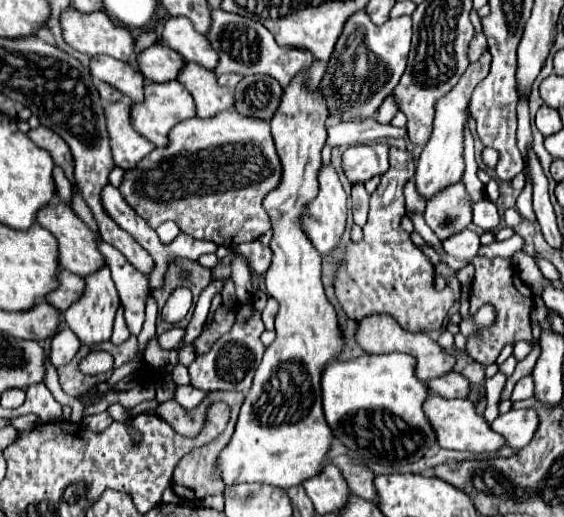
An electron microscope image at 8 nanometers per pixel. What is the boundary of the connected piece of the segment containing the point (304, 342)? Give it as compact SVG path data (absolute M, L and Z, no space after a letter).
M303 70L289 82L289 86L283 88L283 98L279 102L275 116L271 118L271 134L283 164L281 184L273 192L269 192L269 196L263 200L265 210L269 212L273 222L273 240L271 240L273 264L269 272L265 274L265 284L267 284L269 296L279 302L279 312L275 316L277 338L265 350L263 362L255 372L253 386L241 406L235 434L229 446L219 456L219 470L227 486L239 484L239 482L265 482L279 488L299 486L305 480L317 476L325 468L325 458L333 444L333 432L327 426L327 420L323 416L321 372L325 370L325 364L333 362L341 354L341 350L345 348L345 342L339 328L337 312L323 292L321 254L313 248L309 238L303 234L301 220L299 220L301 212L305 210L309 200L313 200L319 188L317 172L321 168L321 148L327 138L325 120L329 112L321 92L311 90L305 82L307 82L307 74Z

